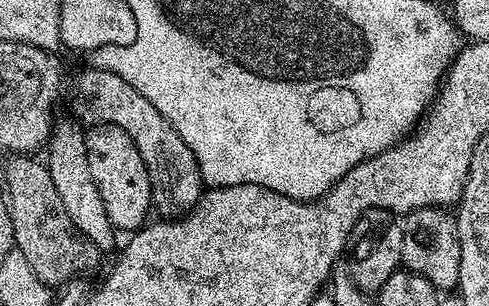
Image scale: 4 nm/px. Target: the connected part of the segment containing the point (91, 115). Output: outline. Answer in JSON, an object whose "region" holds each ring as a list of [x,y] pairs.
{"region":[[[88,69],[80,73],[72,81],[72,109],[76,112],[75,120],[88,127],[97,123],[111,123],[126,131],[130,139],[138,147],[142,155],[142,163],[146,163],[146,175],[152,188],[152,203],[164,219],[175,219],[195,209],[201,193],[206,186],[200,177],[200,168],[194,159],[194,151],[182,143],[182,135],[174,131],[174,127],[122,75],[115,69]]]}

